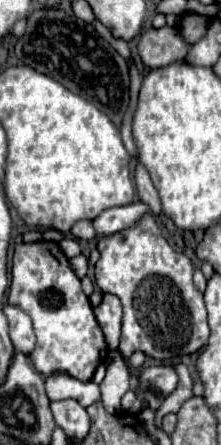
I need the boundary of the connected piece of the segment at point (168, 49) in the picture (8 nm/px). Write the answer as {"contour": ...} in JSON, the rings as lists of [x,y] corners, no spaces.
{"contour":[[[163,26],[159,30],[151,28],[139,38],[139,56],[147,68],[163,68],[177,60],[183,60],[191,50],[179,28]]]}

